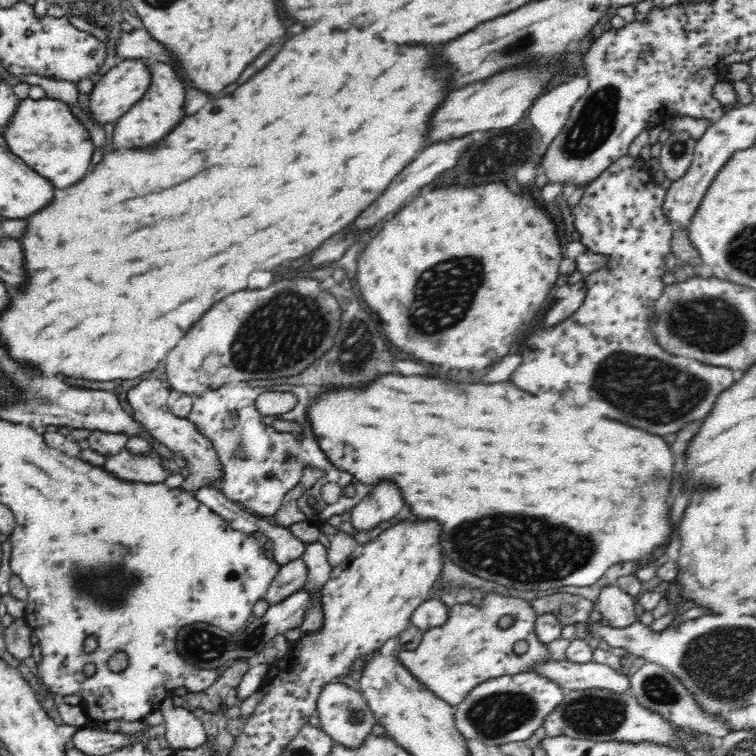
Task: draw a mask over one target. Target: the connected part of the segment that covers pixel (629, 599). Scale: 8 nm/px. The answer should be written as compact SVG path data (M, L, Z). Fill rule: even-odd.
M613 585L600 592L597 610L602 613L603 622L607 625L628 628L639 622L639 616L634 612L636 599Z

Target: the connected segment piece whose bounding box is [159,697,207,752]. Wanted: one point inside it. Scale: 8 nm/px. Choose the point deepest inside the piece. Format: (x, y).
(184, 731)

